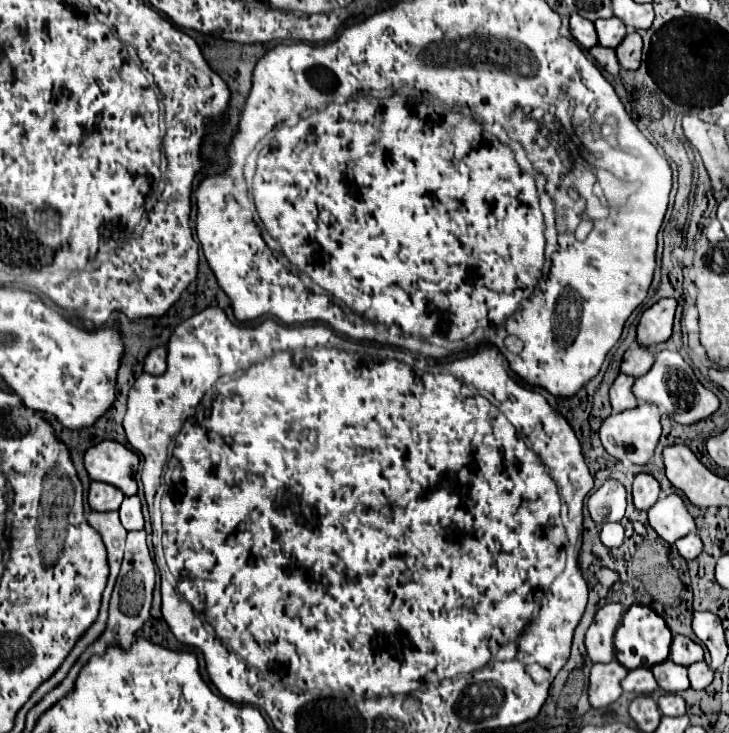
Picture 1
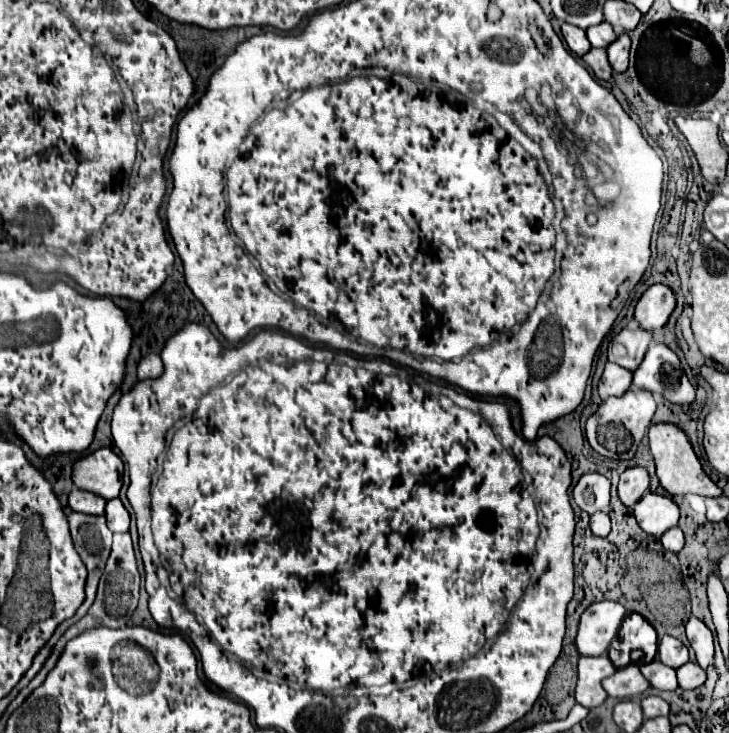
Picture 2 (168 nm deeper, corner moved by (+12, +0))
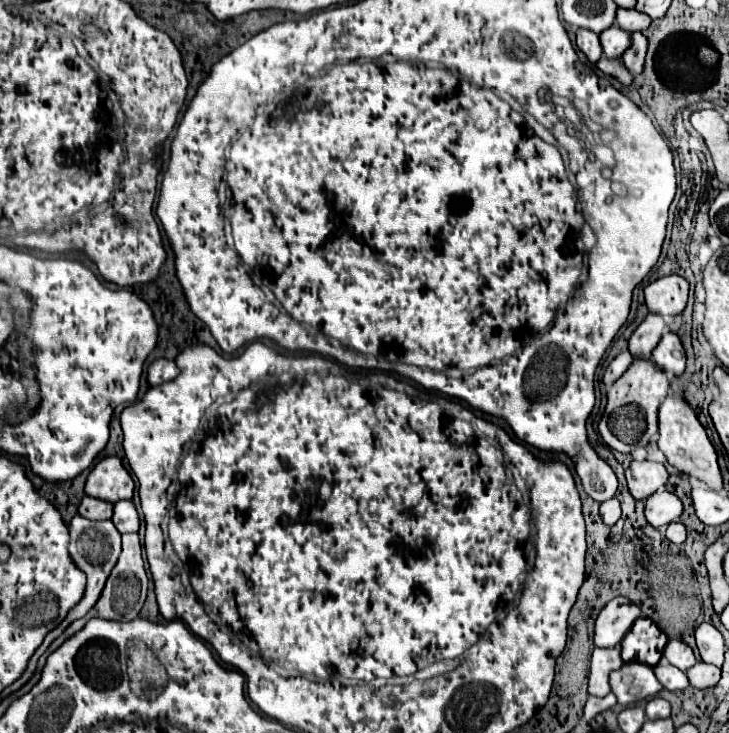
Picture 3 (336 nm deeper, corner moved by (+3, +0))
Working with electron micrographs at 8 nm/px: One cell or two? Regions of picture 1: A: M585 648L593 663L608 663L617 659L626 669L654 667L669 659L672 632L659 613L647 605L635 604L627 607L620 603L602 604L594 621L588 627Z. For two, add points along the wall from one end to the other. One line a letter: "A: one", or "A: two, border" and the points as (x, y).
A: two, border (627, 608), (622, 614), (612, 638), (615, 657)

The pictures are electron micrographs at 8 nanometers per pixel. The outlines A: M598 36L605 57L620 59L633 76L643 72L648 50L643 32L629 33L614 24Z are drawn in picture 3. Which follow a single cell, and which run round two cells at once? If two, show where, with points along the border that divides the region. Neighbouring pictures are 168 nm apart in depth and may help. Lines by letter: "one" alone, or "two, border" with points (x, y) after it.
A: two, border (630, 33), (630, 44), (620, 58)

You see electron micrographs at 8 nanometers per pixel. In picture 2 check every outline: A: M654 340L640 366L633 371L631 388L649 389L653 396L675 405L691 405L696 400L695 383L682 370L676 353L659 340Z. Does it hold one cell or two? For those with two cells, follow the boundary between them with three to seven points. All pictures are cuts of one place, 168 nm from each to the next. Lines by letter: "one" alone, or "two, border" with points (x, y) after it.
A: one

